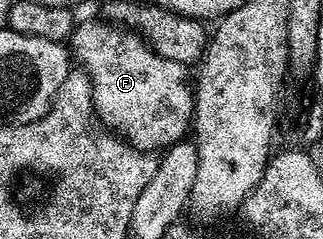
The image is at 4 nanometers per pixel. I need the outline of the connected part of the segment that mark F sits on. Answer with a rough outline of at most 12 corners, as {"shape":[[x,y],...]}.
{"shape":[[98,17],[68,40],[94,110],[130,146],[187,138],[183,64]]}

